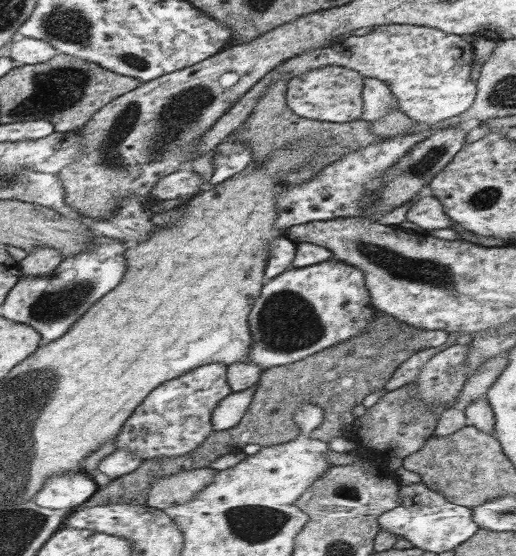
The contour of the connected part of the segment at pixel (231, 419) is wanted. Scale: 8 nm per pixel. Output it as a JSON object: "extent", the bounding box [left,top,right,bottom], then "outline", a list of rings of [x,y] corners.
{"extent":[211,386,255,431],"outline":[[[253,386],[240,392],[232,391],[217,403],[217,407],[211,413],[213,431],[223,431],[235,427],[247,412],[255,389]]]}

